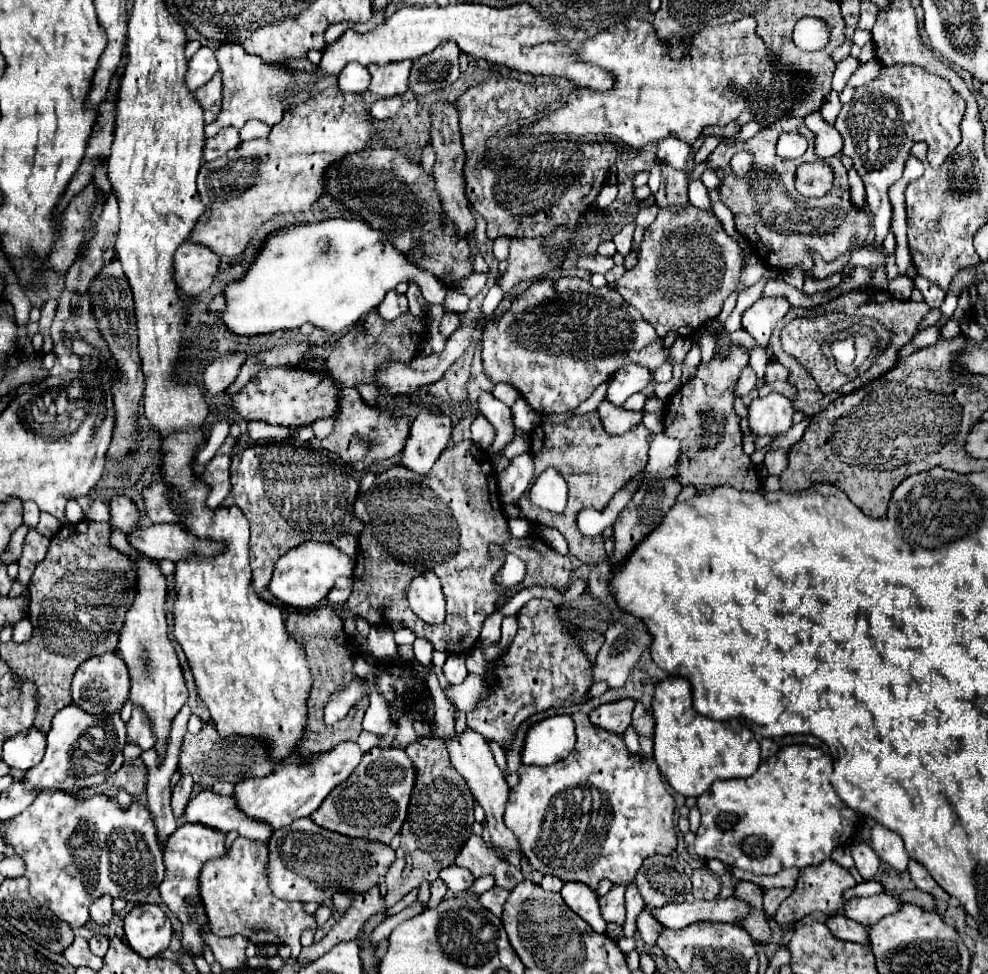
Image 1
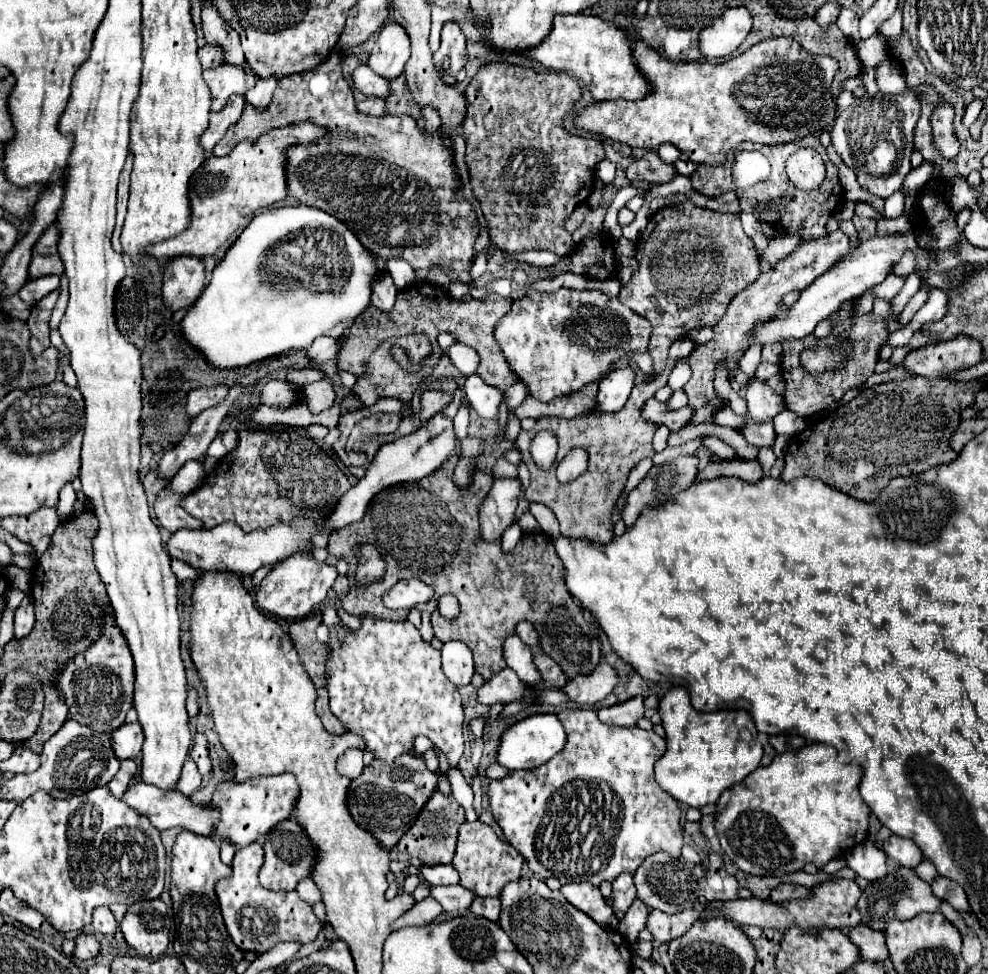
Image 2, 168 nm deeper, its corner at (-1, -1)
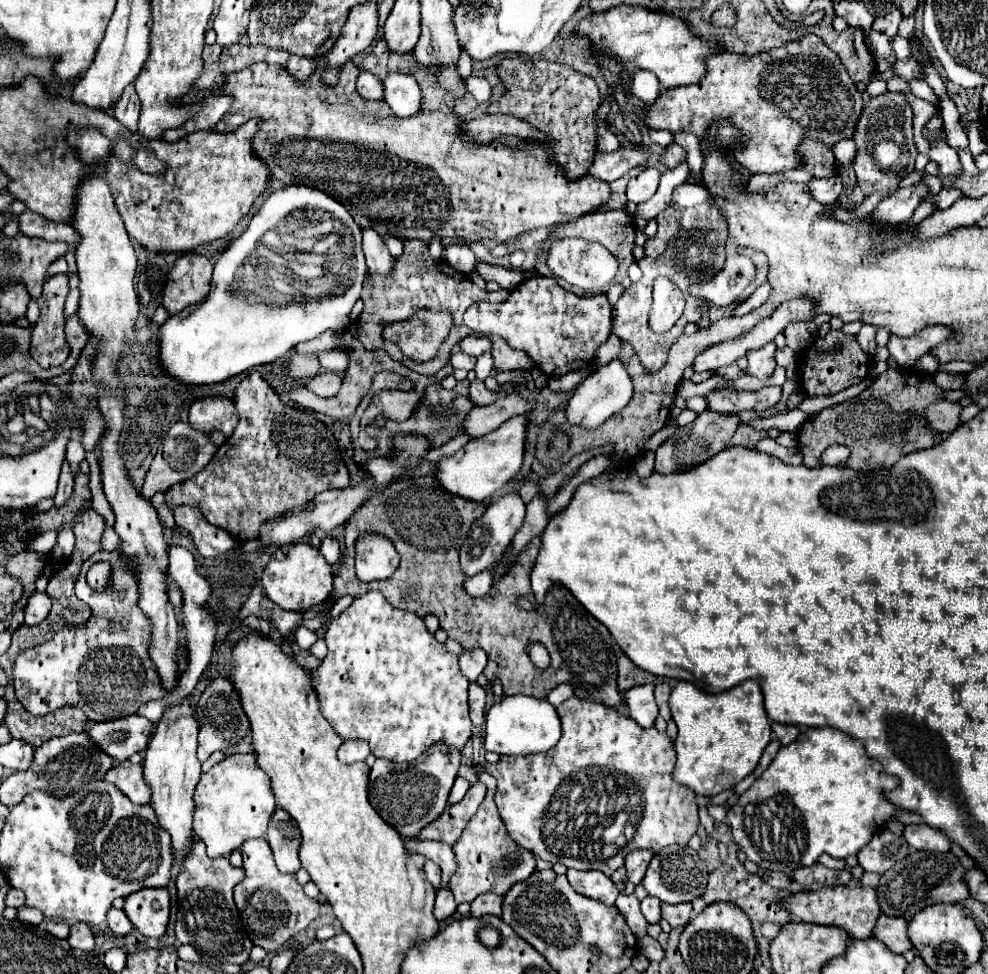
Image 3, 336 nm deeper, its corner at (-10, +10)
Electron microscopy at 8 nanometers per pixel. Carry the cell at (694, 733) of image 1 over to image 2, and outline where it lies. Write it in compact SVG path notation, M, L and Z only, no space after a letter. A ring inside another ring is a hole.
M673 687L661 699L659 715L667 733L667 751L655 763L655 781L675 801L687 807L705 807L709 803L717 803L723 789L731 789L733 785L741 783L759 767L763 747L757 741L757 729L747 711L735 709L701 713L691 707L689 693L683 687Z

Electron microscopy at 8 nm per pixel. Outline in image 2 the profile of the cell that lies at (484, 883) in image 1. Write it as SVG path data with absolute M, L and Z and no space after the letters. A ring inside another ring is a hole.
M431 885L429 897L439 901L447 913L465 911L465 909L469 909L469 905L473 901L473 893L467 893L467 889L463 889L461 885L451 885L451 887Z

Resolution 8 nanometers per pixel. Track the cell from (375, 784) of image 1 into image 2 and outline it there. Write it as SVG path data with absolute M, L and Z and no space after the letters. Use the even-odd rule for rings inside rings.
M419 755L397 757L391 765L373 761L369 767L363 769L357 779L351 781L347 805L353 819L363 829L367 829L387 849L393 849L403 837L403 833L407 833L407 829L411 829L411 825L417 821L421 809L437 791L437 783L437 773L429 771Z

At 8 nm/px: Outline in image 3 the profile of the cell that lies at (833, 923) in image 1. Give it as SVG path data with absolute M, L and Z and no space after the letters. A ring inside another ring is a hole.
M882 914L874 926L872 938L884 942L894 954L902 954L912 948L908 934L906 934L906 926L908 924L904 922L904 918L890 918Z

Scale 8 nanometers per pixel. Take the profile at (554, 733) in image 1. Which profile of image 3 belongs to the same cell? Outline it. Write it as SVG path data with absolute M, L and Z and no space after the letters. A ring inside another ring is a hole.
M506 696L498 700L486 716L484 726L484 746L488 752L496 754L540 754L548 752L562 734L562 724L556 708L548 700L538 700L532 696Z

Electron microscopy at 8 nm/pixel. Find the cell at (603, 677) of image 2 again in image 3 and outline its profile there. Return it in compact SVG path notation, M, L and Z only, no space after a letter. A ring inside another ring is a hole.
M558 684L558 686L548 694L548 702L550 702L552 706L560 706L562 702L566 702L566 700L572 698L572 696L574 696L572 686L568 686L568 684Z

